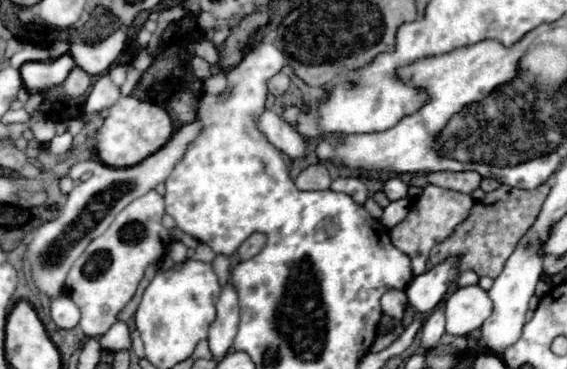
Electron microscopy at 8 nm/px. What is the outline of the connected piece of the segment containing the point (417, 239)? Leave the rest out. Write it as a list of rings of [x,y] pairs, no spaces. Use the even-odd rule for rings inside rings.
[[[428,185],[424,189],[424,193],[418,197],[418,201],[410,207],[408,217],[402,223],[398,223],[396,227],[390,229],[390,239],[392,239],[394,247],[410,257],[414,275],[422,275],[426,271],[430,249],[436,243],[444,241],[454,231],[454,227],[460,221],[464,221],[464,217],[468,217],[468,211],[470,211],[472,205],[474,205],[474,201],[472,201],[470,195],[450,191],[450,189],[444,189],[444,187],[436,187],[436,185]]]

